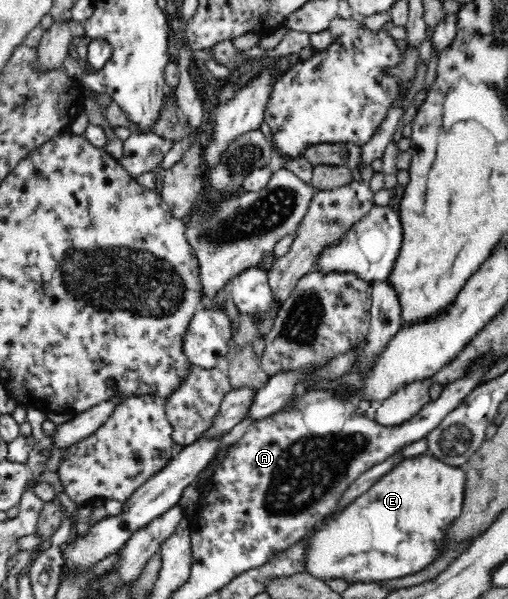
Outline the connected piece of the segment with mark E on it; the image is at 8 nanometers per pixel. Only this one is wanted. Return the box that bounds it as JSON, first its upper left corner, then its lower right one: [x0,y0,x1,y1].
[305,453,466,583]

